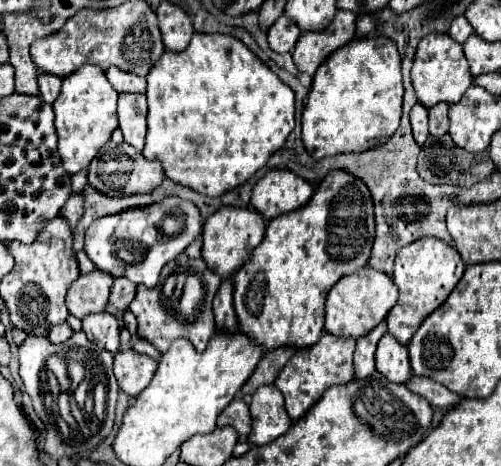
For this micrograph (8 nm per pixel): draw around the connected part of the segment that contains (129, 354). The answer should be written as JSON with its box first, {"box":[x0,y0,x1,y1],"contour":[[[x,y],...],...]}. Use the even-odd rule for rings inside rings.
{"box":[113,350,157,396],"contour":[[[135,350],[117,352],[113,366],[119,388],[129,396],[137,396],[151,382],[157,370],[157,362],[151,356],[139,354]]]}

